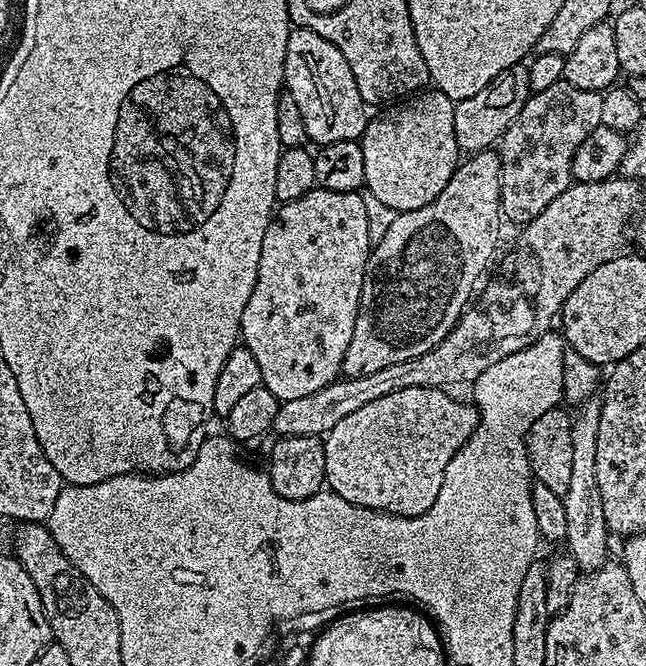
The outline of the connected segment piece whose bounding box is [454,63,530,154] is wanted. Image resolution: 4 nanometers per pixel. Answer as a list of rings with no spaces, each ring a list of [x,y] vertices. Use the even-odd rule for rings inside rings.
[[[523,63],[515,64],[511,70],[498,74],[478,94],[470,98],[455,101],[454,138],[461,153],[471,154],[491,149],[500,139],[500,135],[518,118],[522,106],[528,100],[528,69]]]

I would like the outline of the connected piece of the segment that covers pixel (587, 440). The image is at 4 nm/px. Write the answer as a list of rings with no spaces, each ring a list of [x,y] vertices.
[[[592,395],[575,409],[572,416],[572,437],[574,438],[574,463],[570,478],[570,490],[562,497],[566,510],[566,546],[570,548],[577,564],[583,571],[598,569],[607,563],[608,523],[603,513],[602,493],[598,490],[598,418],[600,417],[599,395]]]

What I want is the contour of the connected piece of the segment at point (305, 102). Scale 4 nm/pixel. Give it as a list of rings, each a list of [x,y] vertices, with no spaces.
[[[298,27],[289,31],[284,63],[284,88],[290,99],[298,102],[302,122],[306,122],[306,134],[313,145],[316,143],[316,146],[323,146],[334,142],[359,140],[364,135],[364,127],[367,126],[370,116],[369,113],[364,113],[366,105],[362,94],[358,94],[358,82],[354,82],[354,74],[350,74],[350,66],[346,58],[342,58],[342,50],[326,42],[322,34],[314,34],[314,30]]]

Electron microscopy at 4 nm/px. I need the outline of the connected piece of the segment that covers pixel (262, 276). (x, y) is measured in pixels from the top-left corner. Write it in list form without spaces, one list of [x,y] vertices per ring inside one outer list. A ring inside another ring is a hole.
[[[315,187],[311,192],[302,194],[302,198],[294,198],[275,209],[272,219],[268,221],[266,238],[262,238],[262,258],[258,258],[256,285],[254,290],[250,290],[250,302],[246,302],[246,310],[242,310],[240,340],[243,347],[248,348],[258,361],[258,370],[262,370],[263,387],[271,390],[277,400],[283,402],[290,398],[303,398],[305,394],[314,394],[314,390],[322,390],[322,386],[331,384],[341,375],[340,367],[344,361],[346,346],[350,346],[350,334],[354,334],[354,318],[358,314],[358,302],[362,298],[362,278],[368,265],[369,251],[366,207],[360,192],[335,192]]]

